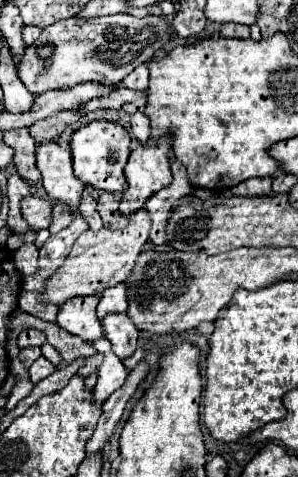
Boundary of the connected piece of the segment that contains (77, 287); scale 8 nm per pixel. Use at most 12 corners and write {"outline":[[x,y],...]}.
{"outline":[[142,208],[122,230],[86,230],[46,280],[42,302],[124,282],[148,242]]}

